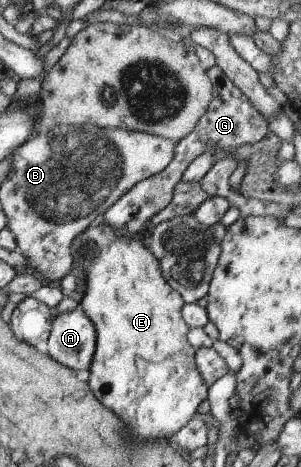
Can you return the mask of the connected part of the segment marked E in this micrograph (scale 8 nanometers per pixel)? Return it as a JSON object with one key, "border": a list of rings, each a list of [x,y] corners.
{"border":[[[100,220],[90,226],[73,240],[69,250],[73,261],[85,270],[85,291],[78,304],[91,320],[96,337],[88,369],[88,390],[121,420],[133,445],[154,441],[165,443],[197,416],[197,407],[208,390],[196,370],[195,351],[186,340],[188,327],[180,314],[184,301],[160,276],[161,264],[141,243],[138,234],[127,237],[105,227]]]}

